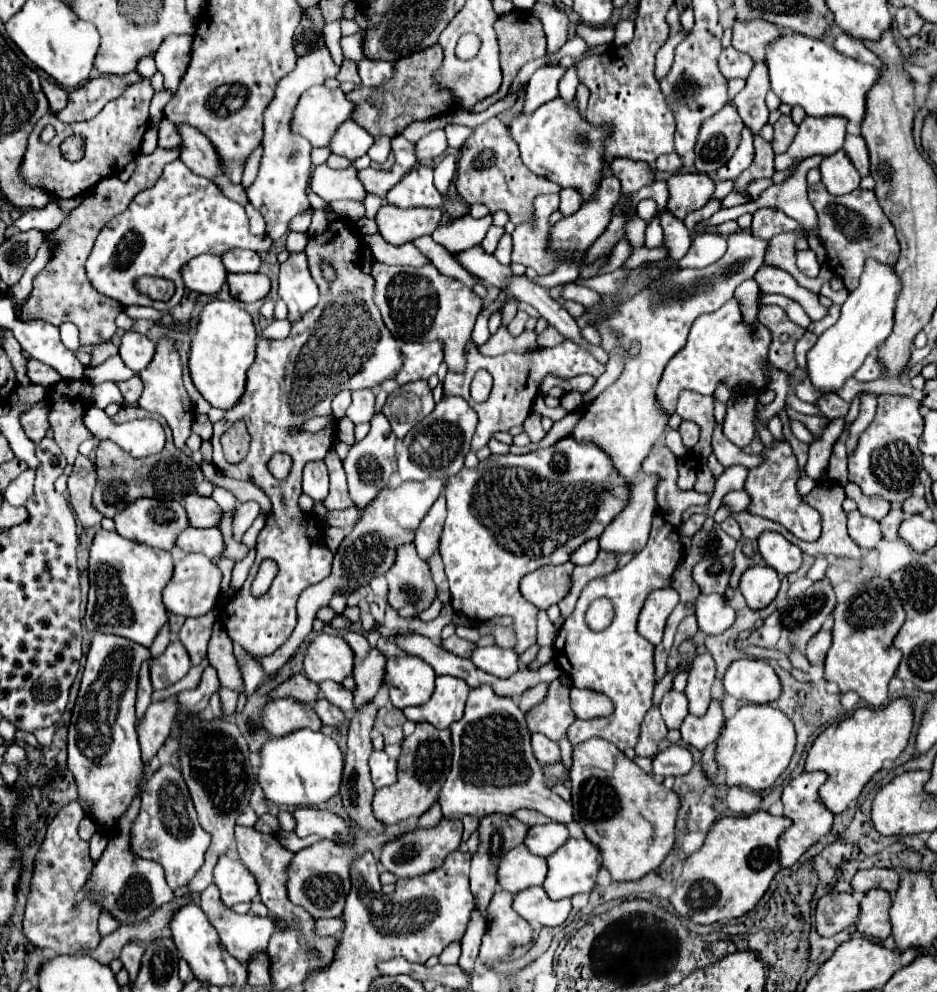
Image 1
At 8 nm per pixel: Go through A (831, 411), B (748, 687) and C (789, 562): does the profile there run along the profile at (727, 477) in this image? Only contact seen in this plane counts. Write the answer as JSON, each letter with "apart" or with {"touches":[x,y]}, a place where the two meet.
{"A":"apart","B":"apart","C":"apart"}

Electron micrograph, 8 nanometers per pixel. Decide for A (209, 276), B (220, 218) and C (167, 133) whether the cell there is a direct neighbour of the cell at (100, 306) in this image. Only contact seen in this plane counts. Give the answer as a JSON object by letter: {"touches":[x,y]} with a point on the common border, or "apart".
{"A":"apart","B":{"touches":[102,229]},"C":{"touches":[168,148]}}

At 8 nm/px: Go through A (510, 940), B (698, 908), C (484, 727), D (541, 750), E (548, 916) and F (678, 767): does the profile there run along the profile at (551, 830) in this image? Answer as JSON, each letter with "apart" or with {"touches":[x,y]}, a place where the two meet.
{"A":"apart","B":"apart","C":{"touches":[559,821]},"D":"apart","E":"apart","F":"apart"}

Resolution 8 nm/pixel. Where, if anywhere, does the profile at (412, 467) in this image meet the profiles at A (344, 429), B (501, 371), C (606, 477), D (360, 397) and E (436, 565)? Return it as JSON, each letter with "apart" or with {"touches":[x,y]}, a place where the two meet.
{"A":"apart","B":{"touches":[472,409]},"C":{"touches":[456,473]},"D":"apart","E":"apart"}

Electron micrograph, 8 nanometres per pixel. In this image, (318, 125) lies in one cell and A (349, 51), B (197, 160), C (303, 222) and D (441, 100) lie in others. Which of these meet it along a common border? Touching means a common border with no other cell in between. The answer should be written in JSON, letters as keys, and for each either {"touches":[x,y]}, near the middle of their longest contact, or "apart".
{"A":"apart","B":"apart","C":"apart","D":{"touches":[355,105]}}

